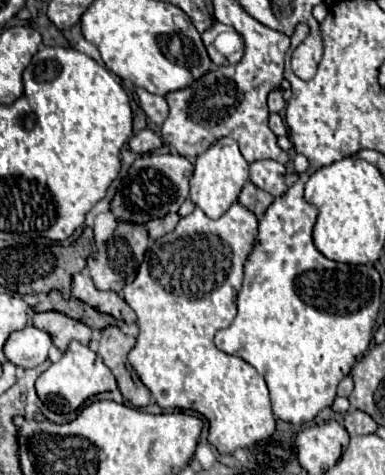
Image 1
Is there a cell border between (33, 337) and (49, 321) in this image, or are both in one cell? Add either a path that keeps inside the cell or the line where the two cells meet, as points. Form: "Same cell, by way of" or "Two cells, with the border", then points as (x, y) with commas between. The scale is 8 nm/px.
Two cells, with the border (30, 317), (33, 320), (33, 326), (47, 332), (51, 336), (54, 345)

